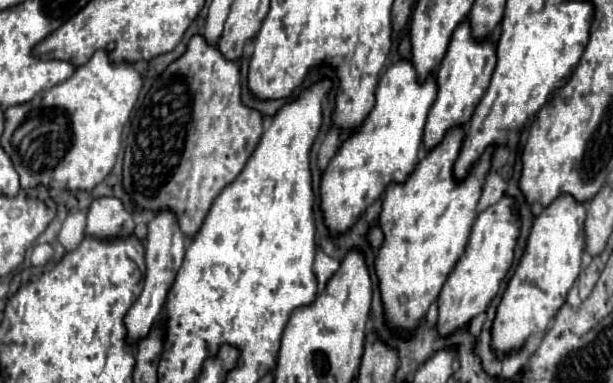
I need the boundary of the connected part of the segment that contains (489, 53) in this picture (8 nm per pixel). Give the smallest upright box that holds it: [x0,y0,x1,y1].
[424,21,496,153]

